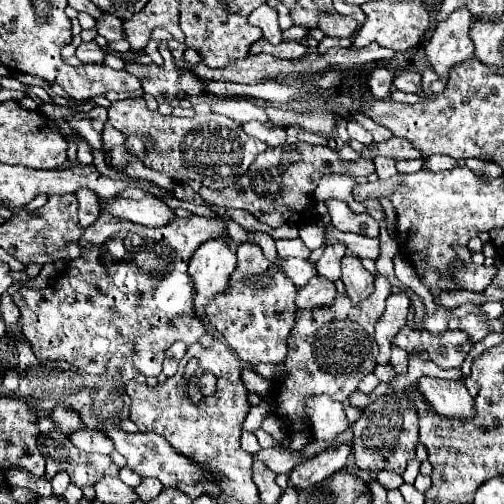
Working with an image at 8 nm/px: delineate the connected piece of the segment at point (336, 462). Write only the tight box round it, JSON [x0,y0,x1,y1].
[289,444,351,490]

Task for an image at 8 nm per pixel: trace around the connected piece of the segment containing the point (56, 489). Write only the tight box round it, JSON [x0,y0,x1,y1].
[51,472,69,496]

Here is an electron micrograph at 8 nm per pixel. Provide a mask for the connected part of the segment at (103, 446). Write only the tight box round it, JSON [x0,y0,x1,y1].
[69,428,115,456]

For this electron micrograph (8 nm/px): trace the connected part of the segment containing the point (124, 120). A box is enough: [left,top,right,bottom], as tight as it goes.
[109,98,267,190]

